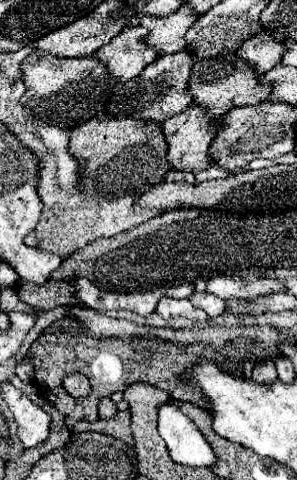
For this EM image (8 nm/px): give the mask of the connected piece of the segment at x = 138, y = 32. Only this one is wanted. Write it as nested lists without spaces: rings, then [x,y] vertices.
[[[135,26],[125,28],[121,36],[115,36],[105,48],[99,48],[95,54],[99,60],[105,60],[105,68],[117,76],[117,80],[131,80],[143,72],[147,64],[151,64],[157,56],[155,48],[147,48],[143,44],[143,36],[147,36],[147,28]]]

